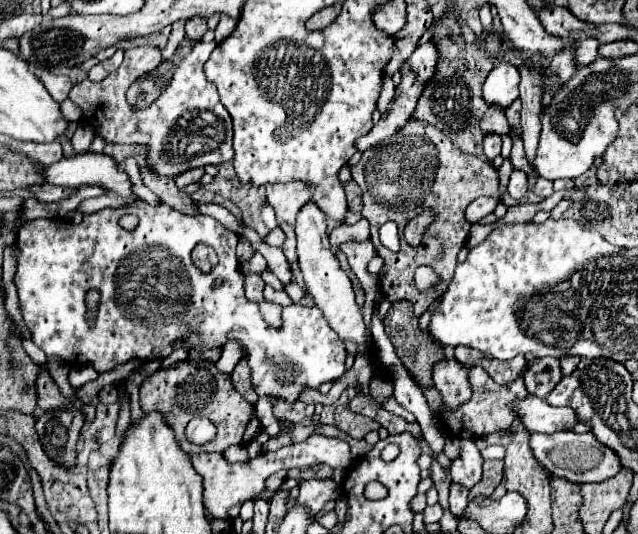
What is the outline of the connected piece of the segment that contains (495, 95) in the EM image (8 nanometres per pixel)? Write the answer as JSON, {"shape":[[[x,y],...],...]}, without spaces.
{"shape":[[[500,60],[498,66],[488,74],[482,86],[482,96],[488,104],[500,104],[502,108],[508,108],[518,98],[518,82],[520,68]]]}

